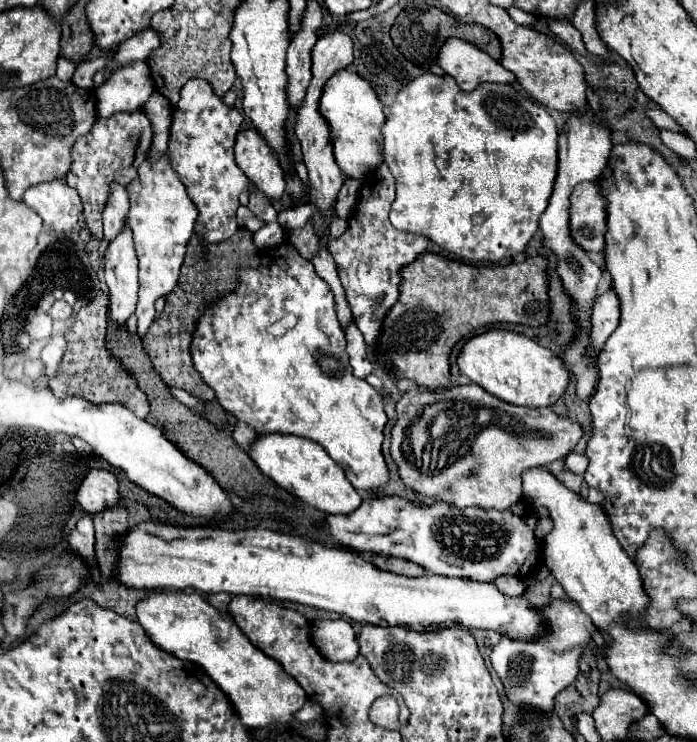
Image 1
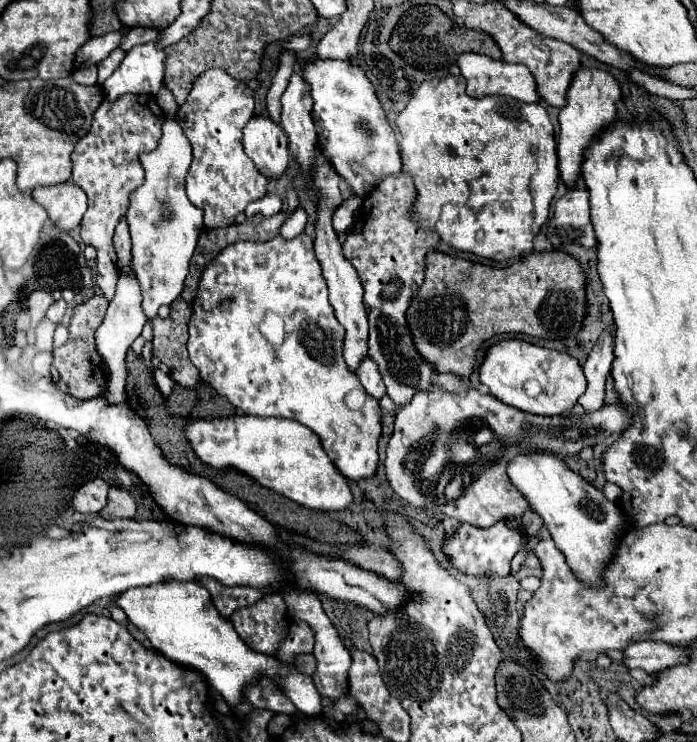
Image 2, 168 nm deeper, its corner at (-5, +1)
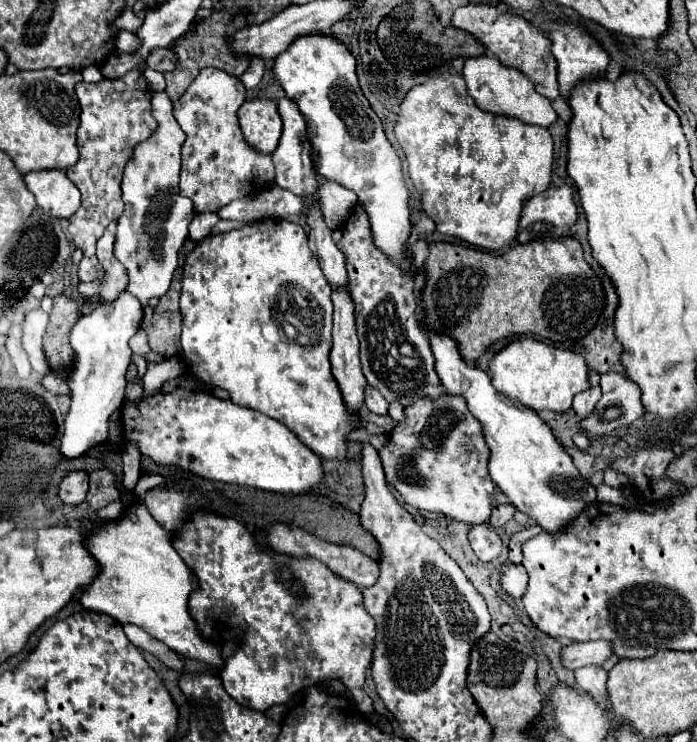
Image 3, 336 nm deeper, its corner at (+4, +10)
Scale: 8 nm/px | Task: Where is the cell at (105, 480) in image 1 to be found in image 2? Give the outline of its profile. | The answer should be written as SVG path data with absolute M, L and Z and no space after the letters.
M92 479L84 483L72 497L72 507L78 513L98 513L102 507L106 507L106 495L108 495L108 483L104 479Z

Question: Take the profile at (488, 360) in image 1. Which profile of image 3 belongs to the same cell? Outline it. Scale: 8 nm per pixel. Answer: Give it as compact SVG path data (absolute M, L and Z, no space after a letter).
M521 338L509 342L489 360L489 374L491 384L499 392L503 392L507 398L519 400L521 404L529 406L535 412L539 410L565 412L571 408L573 396L589 386L587 364L581 354L547 346L545 342L535 338Z

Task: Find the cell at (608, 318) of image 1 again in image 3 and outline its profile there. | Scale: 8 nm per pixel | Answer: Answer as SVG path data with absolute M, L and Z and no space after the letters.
M589 368L589 388L585 392L579 392L575 398L573 398L573 410L577 412L577 416L587 416L597 400L601 398L601 392L599 392L599 372Z

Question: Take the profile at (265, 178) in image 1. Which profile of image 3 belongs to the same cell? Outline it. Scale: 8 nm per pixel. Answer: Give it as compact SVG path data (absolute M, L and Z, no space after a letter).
M247 100L237 116L247 144L261 154L273 154L281 138L281 118L275 100Z

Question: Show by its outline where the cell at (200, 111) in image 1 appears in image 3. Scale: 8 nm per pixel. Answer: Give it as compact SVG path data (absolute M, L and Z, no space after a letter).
M203 68L185 94L173 102L173 114L187 134L181 152L181 196L193 200L197 212L217 212L231 200L249 196L257 186L275 180L271 156L255 152L243 138L237 110L245 102L245 86L239 78L219 68Z

